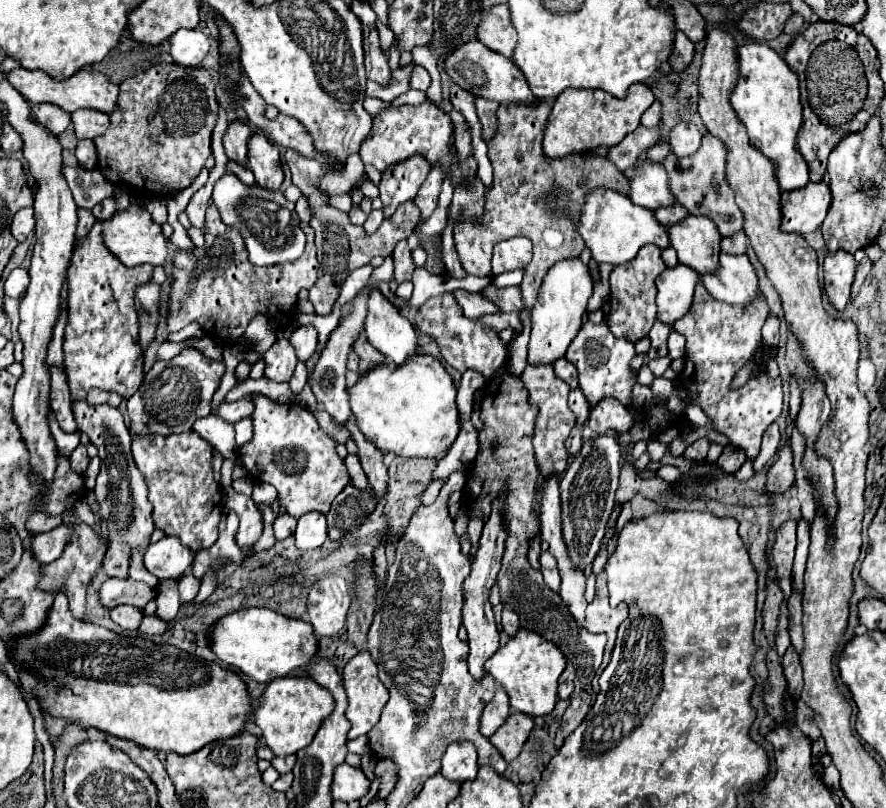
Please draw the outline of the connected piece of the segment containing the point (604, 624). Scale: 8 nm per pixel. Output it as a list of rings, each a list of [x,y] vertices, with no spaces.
[[[602,569],[600,575],[596,577],[596,595],[594,595],[592,603],[588,603],[586,623],[584,623],[584,627],[590,633],[606,633],[608,635],[602,667],[606,667],[610,661],[610,653],[612,653],[614,641],[616,641],[616,631],[626,617],[628,617],[626,603],[620,603],[618,607],[610,607],[610,603],[608,603],[608,589],[604,583],[604,569]]]

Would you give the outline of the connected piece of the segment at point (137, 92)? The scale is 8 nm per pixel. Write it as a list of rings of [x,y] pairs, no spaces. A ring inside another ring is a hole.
[[[158,63],[158,65],[150,67],[148,71],[138,73],[138,75],[120,83],[120,109],[110,115],[108,131],[102,137],[94,139],[94,145],[96,145],[96,151],[98,151],[98,171],[108,181],[112,181],[112,183],[124,181],[124,183],[136,187],[138,191],[150,191],[150,193],[156,193],[156,195],[170,195],[170,193],[182,191],[198,177],[198,173],[204,167],[204,161],[212,155],[212,131],[216,127],[216,121],[218,121],[218,101],[216,101],[216,95],[214,95],[214,81],[212,81],[212,77],[206,69],[180,67],[180,65],[174,65],[174,63]]]

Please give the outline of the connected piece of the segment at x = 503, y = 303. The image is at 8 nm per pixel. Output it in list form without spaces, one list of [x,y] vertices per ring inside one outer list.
[[[488,285],[486,289],[478,291],[484,299],[490,299],[492,303],[496,303],[496,307],[500,309],[500,313],[512,313],[512,311],[520,311],[525,309],[520,299],[520,289],[518,287],[504,287],[498,289],[494,285]]]

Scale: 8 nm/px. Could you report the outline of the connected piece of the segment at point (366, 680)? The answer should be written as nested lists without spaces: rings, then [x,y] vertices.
[[[360,651],[358,655],[354,655],[344,671],[342,671],[342,679],[344,679],[344,691],[348,695],[348,707],[346,707],[346,719],[350,721],[350,731],[348,731],[348,739],[356,739],[360,735],[366,735],[376,721],[380,719],[380,711],[388,701],[388,689],[386,685],[380,681],[378,677],[378,667],[372,661],[368,651]]]

